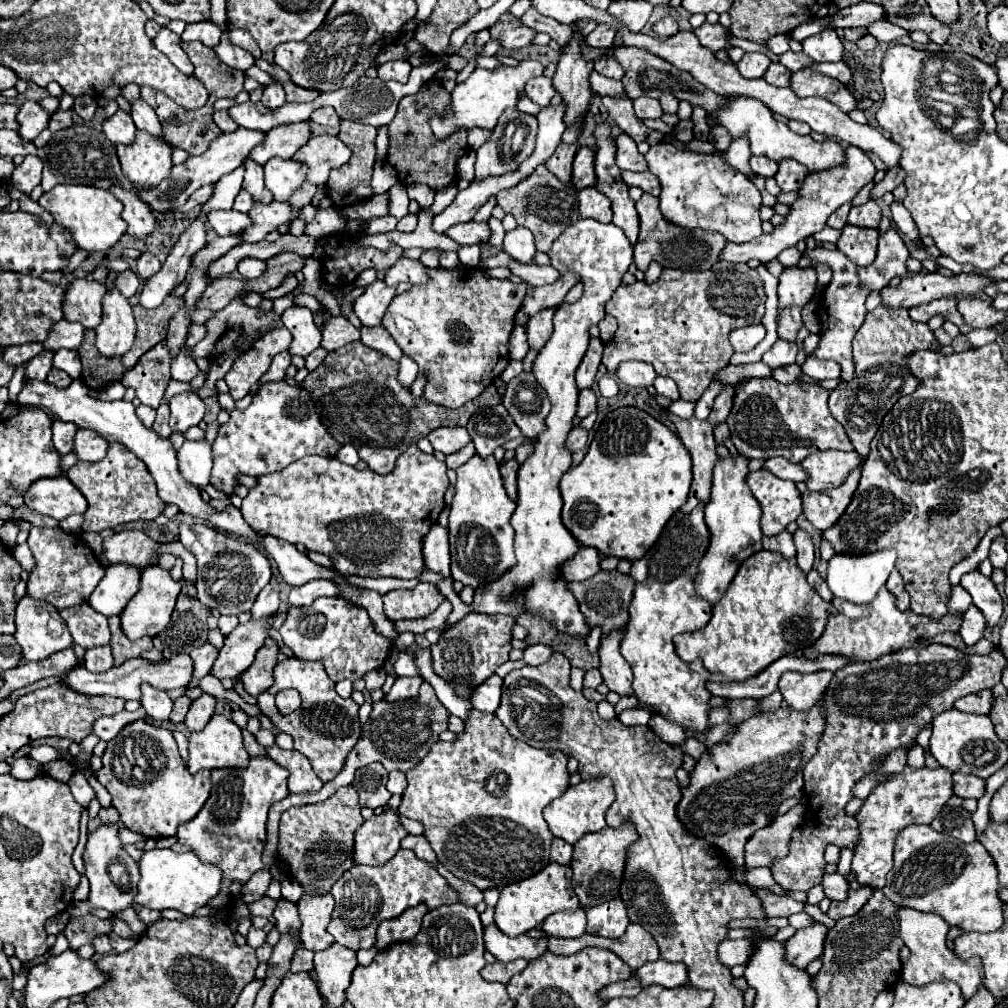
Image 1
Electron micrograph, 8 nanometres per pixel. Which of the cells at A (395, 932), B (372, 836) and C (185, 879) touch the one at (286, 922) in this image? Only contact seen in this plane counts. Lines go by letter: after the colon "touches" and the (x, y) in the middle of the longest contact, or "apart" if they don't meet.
A: apart
B: apart
C: apart

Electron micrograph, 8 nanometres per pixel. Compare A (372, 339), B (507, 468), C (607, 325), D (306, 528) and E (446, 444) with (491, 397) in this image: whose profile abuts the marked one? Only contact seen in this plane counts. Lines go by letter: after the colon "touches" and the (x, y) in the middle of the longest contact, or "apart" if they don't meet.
A: touches (379, 351)
B: apart
C: apart
D: touches (394, 464)
E: touches (445, 426)

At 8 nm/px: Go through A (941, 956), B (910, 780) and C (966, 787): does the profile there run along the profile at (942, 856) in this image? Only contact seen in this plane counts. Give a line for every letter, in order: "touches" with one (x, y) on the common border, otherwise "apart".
A: touches (927, 911)
B: touches (894, 844)
C: apart

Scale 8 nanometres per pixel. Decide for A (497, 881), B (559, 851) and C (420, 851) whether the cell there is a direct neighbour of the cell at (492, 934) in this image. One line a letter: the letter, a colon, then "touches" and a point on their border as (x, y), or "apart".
A: apart
B: apart
C: apart

